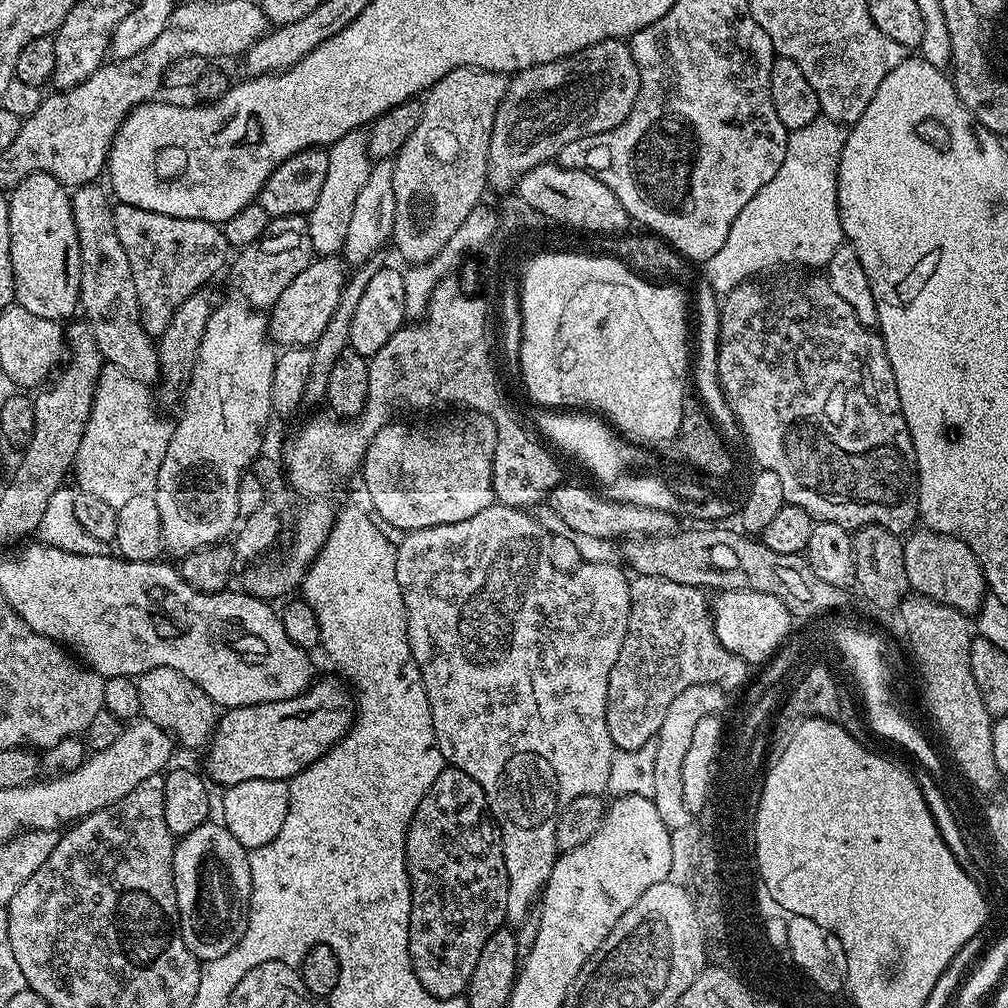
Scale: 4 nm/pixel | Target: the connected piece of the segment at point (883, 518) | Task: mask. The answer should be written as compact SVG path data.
M780 270L767 278L749 278L719 301L720 335L717 346L717 374L729 408L740 424L743 443L748 443L754 459L763 470L772 470L781 479L785 503L800 506L817 523L838 524L855 530L866 525L881 525L890 532L904 534L919 519L919 480L917 462L910 430L902 414L902 402L898 398L898 386L894 382L894 370L886 354L884 338L879 331L862 326L854 318L850 305L834 294L827 279L816 270Z

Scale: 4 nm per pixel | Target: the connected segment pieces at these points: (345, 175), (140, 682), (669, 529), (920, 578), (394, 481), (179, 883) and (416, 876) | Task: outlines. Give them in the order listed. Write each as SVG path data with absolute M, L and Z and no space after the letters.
M360 130L348 132L342 138L338 138L327 149L327 154L326 182L318 194L318 202L314 202L311 212L307 213L306 231L312 243L313 253L320 256L336 256L346 242L350 214L354 211L354 201L358 198L358 190L362 190L370 174L373 161L368 154L367 135Z
M148 668L140 676L135 677L138 686L138 702L140 703L140 716L145 720L154 722L159 728L171 732L177 741L180 740L188 748L203 749L212 739L212 733L218 727L218 705L202 691L186 674L169 668Z
M565 483L551 492L547 507L566 522L571 529L591 537L602 538L613 542L621 538L647 538L649 536L668 536L677 531L677 517L665 510L650 509L647 506L620 504L618 501L605 499L603 495L595 496L588 488L579 488L576 484Z
M913 531L904 540L904 569L908 588L921 596L928 596L931 600L956 608L959 612L979 612L980 603L986 595L986 581L984 568L978 562L974 550L970 550L966 542L953 536L944 536L941 532L919 531Z
M468 410L465 416L456 416L440 428L411 428L408 424L393 422L382 426L370 442L364 455L362 477L364 488L376 507L375 515L387 520L405 533L417 532L430 526L450 522L466 522L474 514L497 503L492 489L492 459L496 449L496 424L486 414Z
M209 822L198 826L198 830L190 830L190 834L175 841L175 846L172 869L182 938L197 960L203 962L222 958L222 954L230 954L230 950L234 950L234 946L242 938L244 927L248 924L248 903L252 893L249 849L242 847L238 838L234 838L234 834L230 834L230 830L220 822Z
M448 766L438 774L438 778L434 778L434 786L426 790L422 802L418 802L418 810L414 810L412 815L404 843L404 857L412 887L408 945L414 974L418 974L418 982L426 986L431 996L464 996L468 991L470 974L474 974L474 966L478 966L478 958L482 958L482 946L486 946L486 938L490 938L490 934L494 934L494 930L505 923L508 889L500 833L488 811L488 799L482 786L478 786L470 774Z

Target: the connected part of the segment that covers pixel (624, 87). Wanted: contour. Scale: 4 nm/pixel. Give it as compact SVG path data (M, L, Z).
M623 39L603 40L586 46L569 56L551 60L515 73L509 79L508 89L498 102L494 126L490 130L488 151L488 183L504 194L517 187L518 181L534 166L555 161L570 142L583 136L609 132L630 114L638 98L640 75L631 47Z

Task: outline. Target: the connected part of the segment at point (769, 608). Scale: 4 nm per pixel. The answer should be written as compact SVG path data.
M721 591L720 596L711 605L712 625L716 631L716 636L720 643L728 649L729 652L740 656L748 661L749 665L756 665L760 661L760 657L766 656L772 649L776 647L776 642L785 636L785 628L788 627L788 617L785 616L784 603L778 598L774 598L770 594L762 594L761 592L726 592Z

